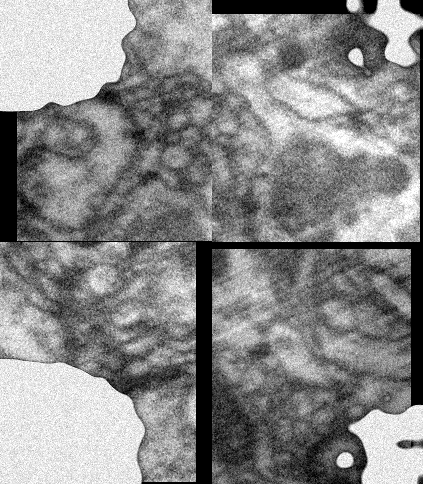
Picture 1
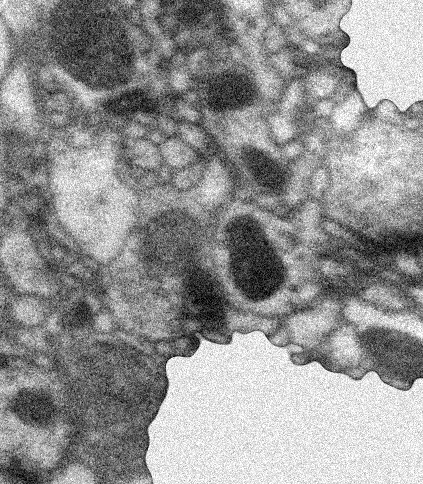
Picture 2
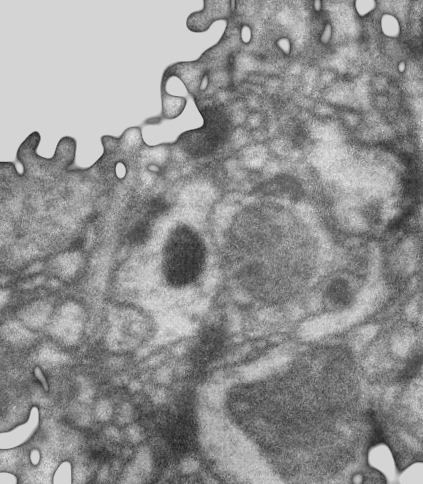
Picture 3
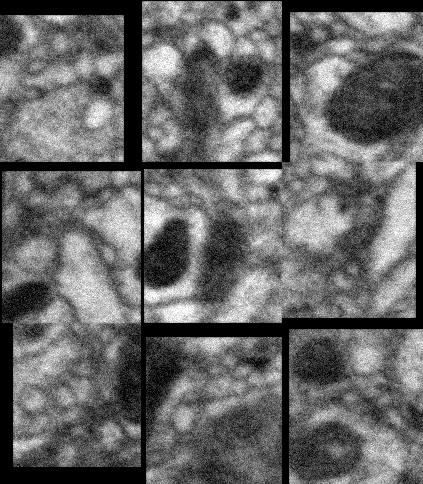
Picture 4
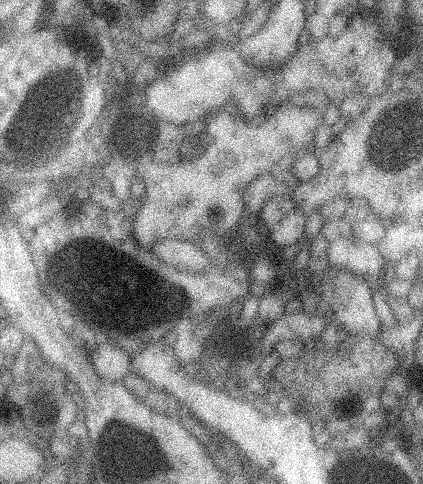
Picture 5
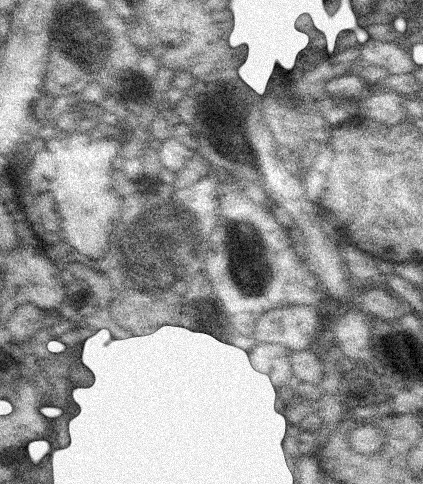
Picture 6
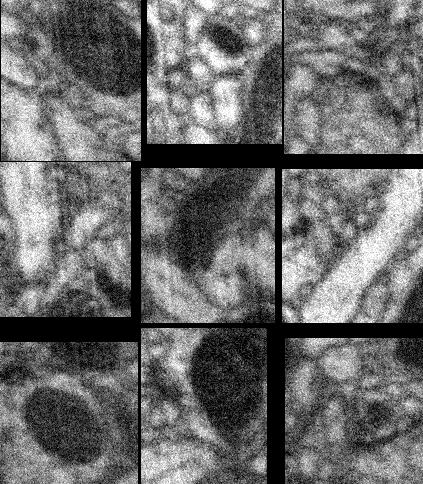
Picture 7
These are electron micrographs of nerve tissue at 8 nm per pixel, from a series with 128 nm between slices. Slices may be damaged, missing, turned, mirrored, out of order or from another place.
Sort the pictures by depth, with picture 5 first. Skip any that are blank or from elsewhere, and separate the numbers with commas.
5, 7, 4, 2, 6, 3, 1

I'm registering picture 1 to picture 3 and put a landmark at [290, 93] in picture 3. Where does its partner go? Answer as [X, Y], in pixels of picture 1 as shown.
[148, 91]

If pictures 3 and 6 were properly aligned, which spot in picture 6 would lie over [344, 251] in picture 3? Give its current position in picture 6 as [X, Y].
[78, 251]

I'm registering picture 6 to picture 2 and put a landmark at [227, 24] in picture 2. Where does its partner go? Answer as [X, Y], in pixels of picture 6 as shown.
[227, 24]

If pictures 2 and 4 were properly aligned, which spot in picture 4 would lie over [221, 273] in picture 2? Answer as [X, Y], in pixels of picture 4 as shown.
[195, 276]

